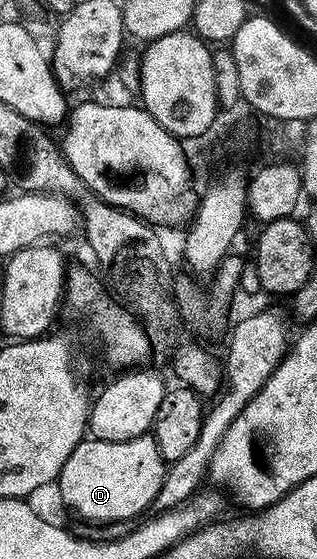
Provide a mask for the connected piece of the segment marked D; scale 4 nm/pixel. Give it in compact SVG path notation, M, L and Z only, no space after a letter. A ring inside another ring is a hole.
M146 435L121 442L85 438L77 450L69 454L69 462L65 462L59 475L57 489L60 498L81 519L102 526L118 520L142 517L142 512L146 513L150 509L153 498L157 498L157 490L161 490L162 476L167 470L168 465L161 458L161 450L157 450L157 442ZM119 456L123 459L123 476L119 476ZM151 460L157 465L156 468L151 465Z

